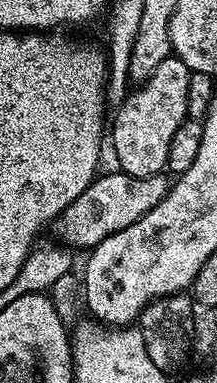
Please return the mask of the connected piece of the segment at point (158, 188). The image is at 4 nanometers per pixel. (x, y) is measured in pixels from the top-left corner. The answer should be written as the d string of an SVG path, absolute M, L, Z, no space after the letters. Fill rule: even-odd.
M120 172L104 174L94 178L90 186L78 198L71 200L69 207L56 219L55 227L59 233L65 234L63 242L66 247L92 248L107 240L107 236L123 232L123 228L131 228L135 220L147 216L147 212L151 212L151 208L155 208L155 204L167 196L171 185L164 173L155 176L130 176Z

